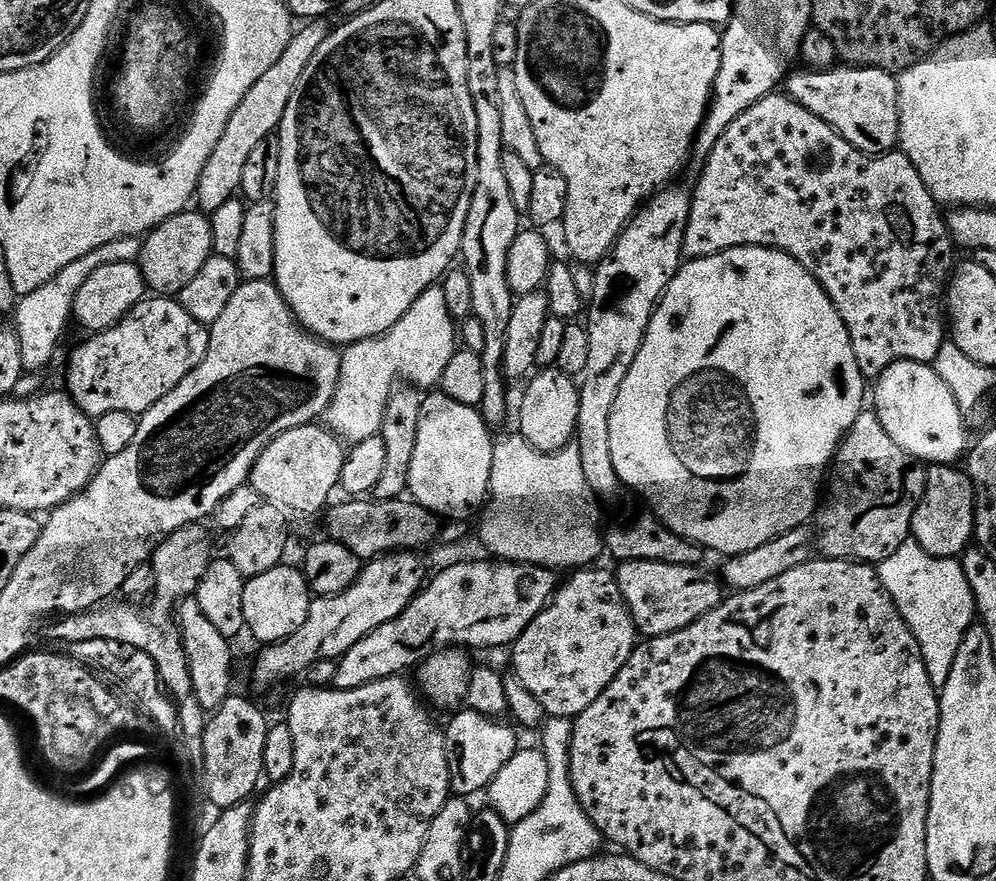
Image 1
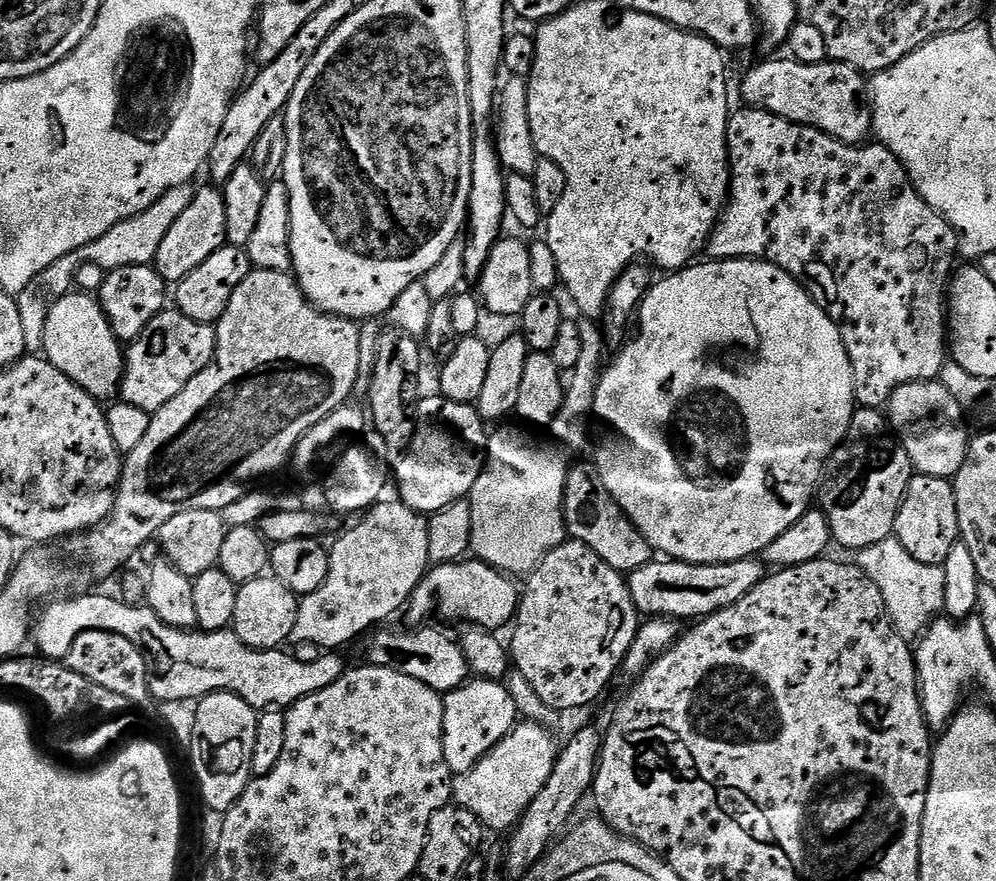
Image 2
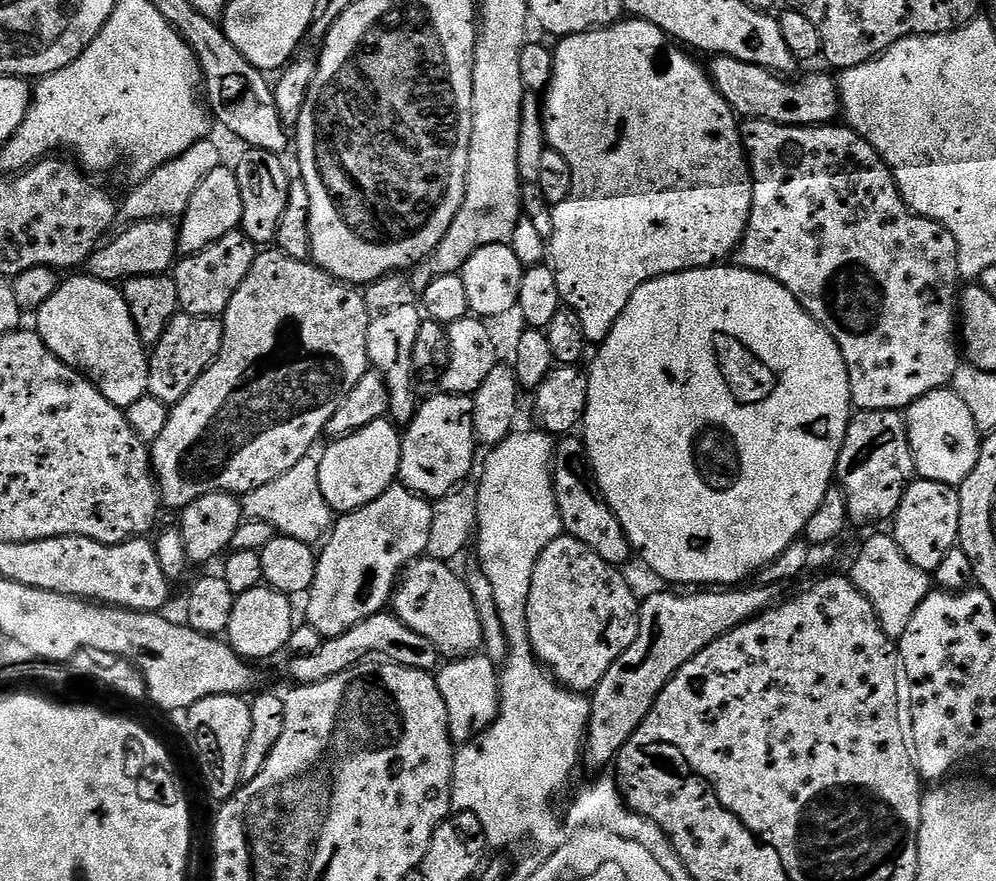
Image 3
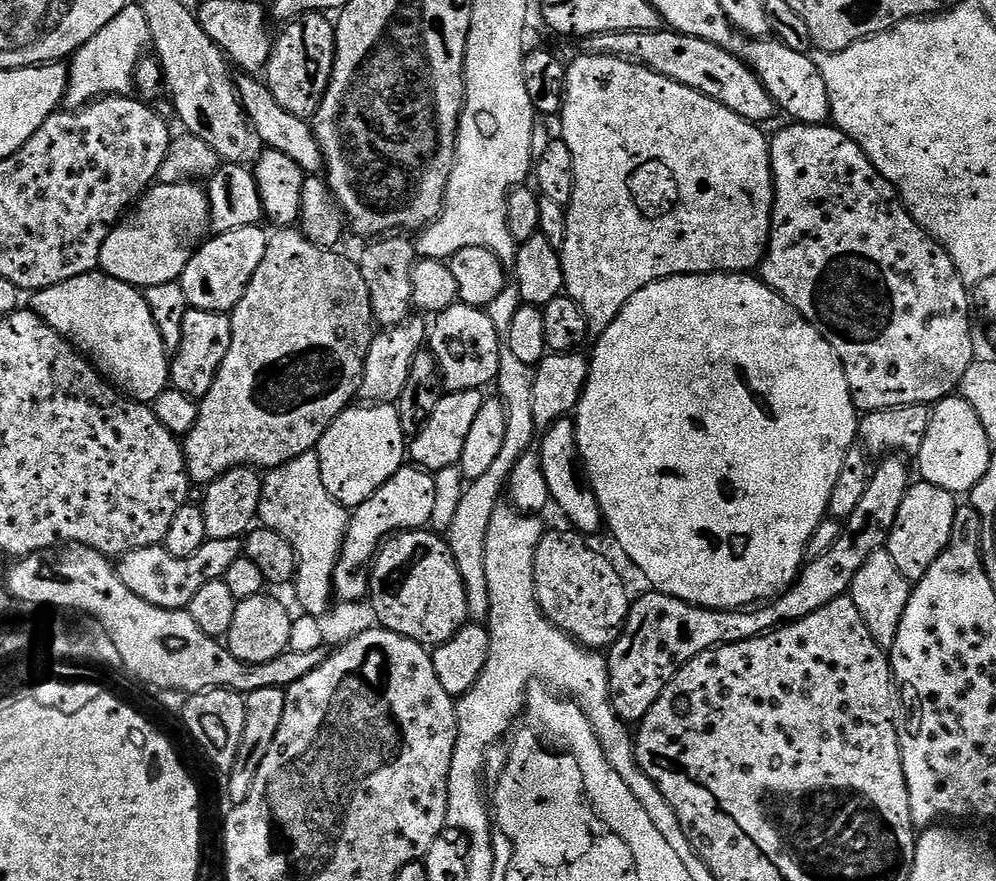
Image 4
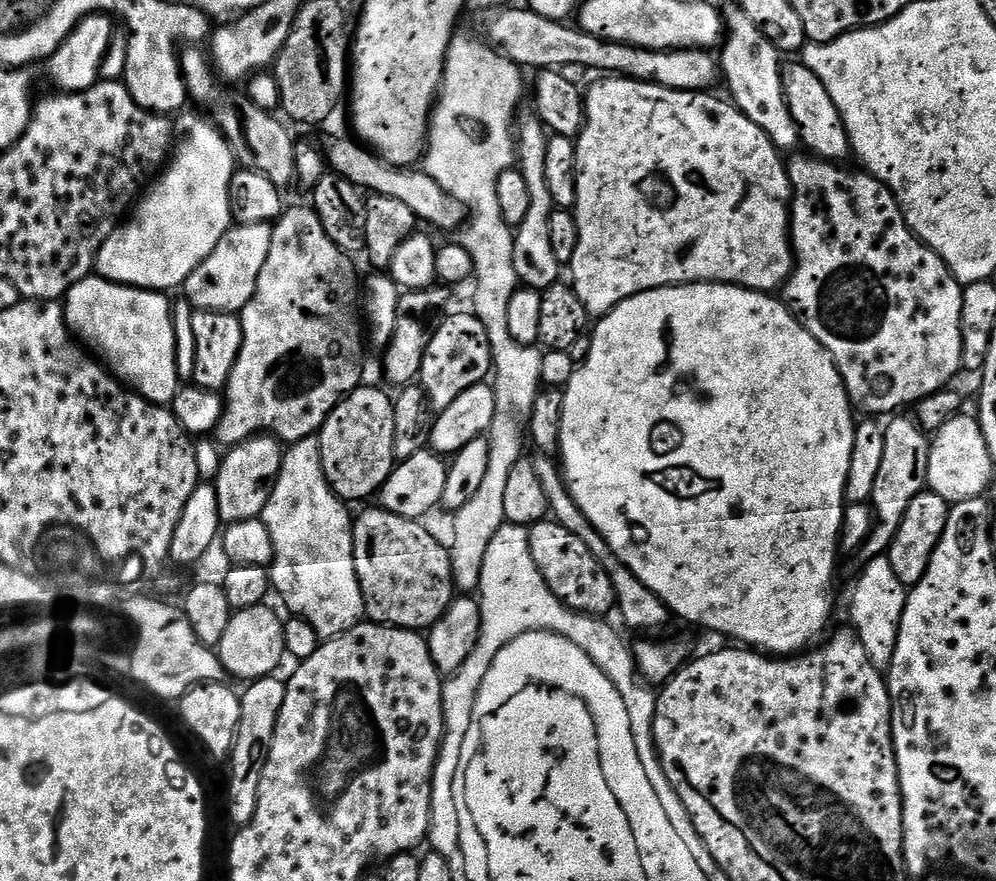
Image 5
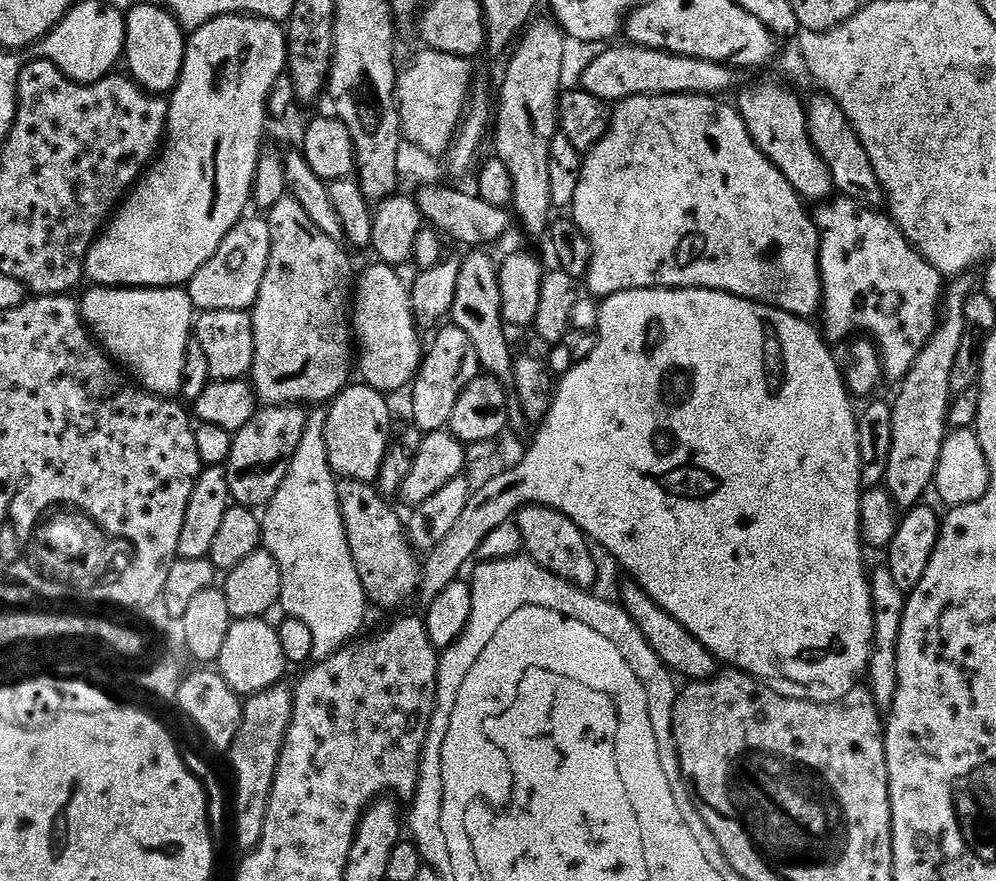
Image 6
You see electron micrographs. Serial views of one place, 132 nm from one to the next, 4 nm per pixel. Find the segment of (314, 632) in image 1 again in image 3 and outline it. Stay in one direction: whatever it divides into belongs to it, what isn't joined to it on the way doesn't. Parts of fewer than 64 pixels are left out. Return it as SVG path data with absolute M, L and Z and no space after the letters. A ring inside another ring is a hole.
M387 488L374 502L353 512L343 513L323 541L316 562L312 589L306 594L306 622L325 640L346 634L358 622L385 611L408 565L427 553L433 505L415 496L408 488Z

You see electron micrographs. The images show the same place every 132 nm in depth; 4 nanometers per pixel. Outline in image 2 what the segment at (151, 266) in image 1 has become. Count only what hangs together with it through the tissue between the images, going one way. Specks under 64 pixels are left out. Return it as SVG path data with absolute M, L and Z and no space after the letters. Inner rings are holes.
M207 186L197 191L194 202L178 217L178 222L170 226L166 238L162 238L162 246L158 246L155 270L165 282L175 282L186 278L190 270L202 266L214 250L224 247L226 243L226 202L223 191L216 186Z

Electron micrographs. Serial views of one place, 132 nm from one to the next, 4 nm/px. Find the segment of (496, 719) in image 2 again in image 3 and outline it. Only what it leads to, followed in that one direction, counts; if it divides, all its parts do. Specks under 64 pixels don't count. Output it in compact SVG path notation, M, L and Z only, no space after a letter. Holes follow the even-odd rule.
M475 654L462 657L461 660L448 660L435 673L435 677L438 690L442 694L442 702L446 702L448 729L453 741L461 746L476 740L477 737L481 737L484 732L487 732L500 713L498 665L492 662L488 656Z

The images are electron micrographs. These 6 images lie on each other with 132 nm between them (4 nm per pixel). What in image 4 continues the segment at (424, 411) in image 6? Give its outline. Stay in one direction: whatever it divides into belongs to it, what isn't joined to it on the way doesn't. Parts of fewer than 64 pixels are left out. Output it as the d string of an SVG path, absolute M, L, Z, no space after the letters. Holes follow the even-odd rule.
M457 302L439 313L430 324L427 347L440 367L440 379L448 392L484 390L495 381L502 359L502 334L494 326L487 311Z

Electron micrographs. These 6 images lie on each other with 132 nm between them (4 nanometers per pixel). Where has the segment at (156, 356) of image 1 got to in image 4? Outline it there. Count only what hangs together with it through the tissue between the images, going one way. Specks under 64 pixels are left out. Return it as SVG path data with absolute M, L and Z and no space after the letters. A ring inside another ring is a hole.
M189 308L182 322L182 342L170 360L170 384L194 401L201 401L214 386L214 378L222 366L222 358L230 351L232 337L231 315Z

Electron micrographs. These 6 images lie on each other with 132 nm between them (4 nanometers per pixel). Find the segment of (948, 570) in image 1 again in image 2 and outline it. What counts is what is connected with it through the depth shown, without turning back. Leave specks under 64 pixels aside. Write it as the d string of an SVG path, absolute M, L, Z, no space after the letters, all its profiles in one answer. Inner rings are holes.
M895 535L886 537L882 542L874 542L874 546L859 549L855 553L854 563L866 574L866 578L870 578L870 582L874 582L874 586L878 586L878 590L882 590L882 602L886 602L888 617L892 619L892 625L904 640L912 642L923 636L928 630L928 625L944 612L946 578L943 567L938 564L918 562L918 558L914 558L914 554L910 554L906 546L902 546L902 542L896 540Z

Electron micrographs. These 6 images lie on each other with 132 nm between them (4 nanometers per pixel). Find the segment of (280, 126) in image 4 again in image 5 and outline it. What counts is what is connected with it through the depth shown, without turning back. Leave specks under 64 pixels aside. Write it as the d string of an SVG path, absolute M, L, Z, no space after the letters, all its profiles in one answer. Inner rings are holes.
M328 136L322 143L322 155L327 167L335 175L345 176L349 182L358 189L367 190L369 193L380 196L398 198L398 202L410 206L410 210L416 215L417 221L433 224L436 228L457 229L465 219L466 210L458 198L446 194L434 178L430 178L423 170L411 168L396 168L381 160L375 152L369 150L363 143L355 139L343 140L340 136Z

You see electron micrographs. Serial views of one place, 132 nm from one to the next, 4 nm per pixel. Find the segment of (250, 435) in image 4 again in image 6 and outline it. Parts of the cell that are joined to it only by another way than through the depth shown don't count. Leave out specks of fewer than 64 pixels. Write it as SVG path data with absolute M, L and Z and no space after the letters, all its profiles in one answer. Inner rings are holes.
M291 194L282 198L267 213L266 219L270 226L270 262L266 266L266 274L262 278L260 293L256 303L252 305L250 311L252 314L252 329L254 330L254 362L250 373L250 383L256 393L256 399L264 406L279 406L281 404L290 404L293 406L324 406L336 399L345 388L349 387L350 379L348 375L354 372L354 336L350 331L350 301L354 296L354 272L352 276L352 264L348 261L346 253L340 249L341 245L335 240L326 238L318 226L314 226L314 221L310 214Z

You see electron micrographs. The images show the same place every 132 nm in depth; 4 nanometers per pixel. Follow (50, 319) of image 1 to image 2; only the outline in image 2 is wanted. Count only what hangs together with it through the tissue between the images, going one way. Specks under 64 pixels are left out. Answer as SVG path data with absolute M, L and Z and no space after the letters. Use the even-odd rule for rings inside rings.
M191 183L182 186L174 186L150 206L150 210L142 210L142 214L134 214L134 218L126 218L118 222L118 226L110 226L102 238L94 238L94 242L86 242L86 246L78 246L78 250L70 250L70 254L58 258L46 266L46 270L40 275L38 289L30 287L16 297L18 314L22 317L22 331L26 334L25 349L29 353L36 354L44 347L44 335L46 334L46 318L50 307L49 298L59 298L73 291L78 270L82 270L84 264L97 264L102 269L117 268L117 266L142 266L143 264L155 265L158 246L162 246L162 238L170 231L170 226L178 222L178 217L187 210L190 202L194 202L197 189Z

